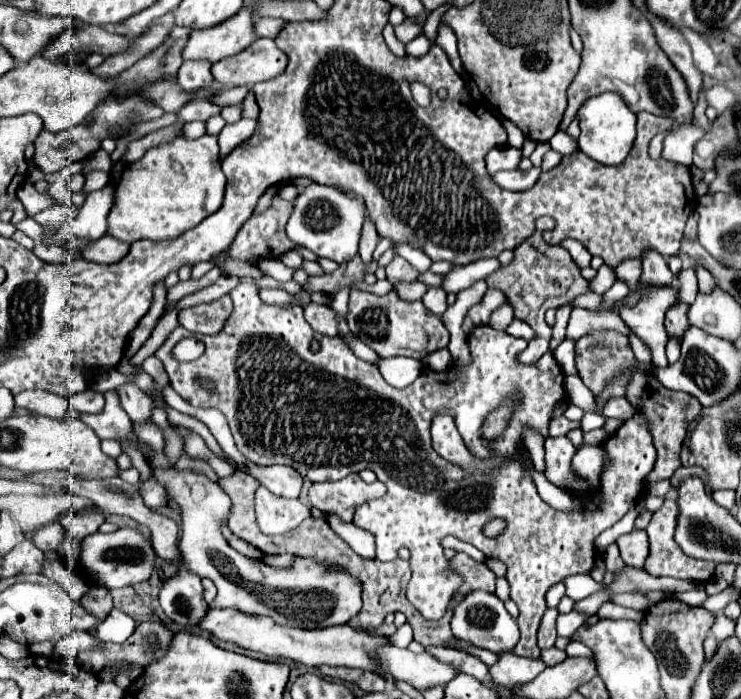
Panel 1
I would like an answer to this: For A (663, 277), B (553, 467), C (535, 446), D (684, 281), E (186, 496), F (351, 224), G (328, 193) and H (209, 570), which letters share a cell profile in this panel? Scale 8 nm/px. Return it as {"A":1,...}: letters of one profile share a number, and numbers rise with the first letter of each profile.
{"A":1,"B":2,"C":3,"D":4,"E":5,"F":6,"G":6,"H":5}

